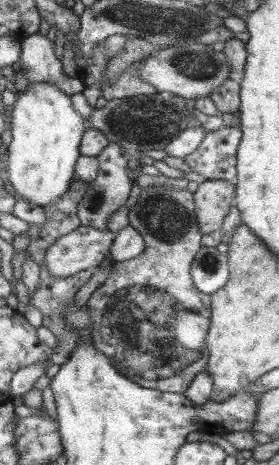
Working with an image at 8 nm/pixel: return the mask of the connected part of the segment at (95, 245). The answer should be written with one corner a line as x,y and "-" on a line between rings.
82,226
56,239
52,246
48,247
45,253
45,268
48,274
56,278
68,278
68,276
78,275
89,270
94,271
98,264
111,254
110,249
116,238
115,233
110,231
98,230
90,226

